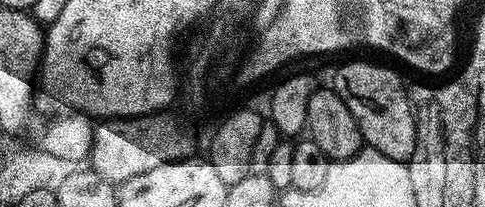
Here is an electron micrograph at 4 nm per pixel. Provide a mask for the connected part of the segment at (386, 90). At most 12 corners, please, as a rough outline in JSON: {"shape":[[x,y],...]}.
{"shape":[[346,62],[332,88],[362,141],[397,162],[414,154],[416,110],[402,78]]}

